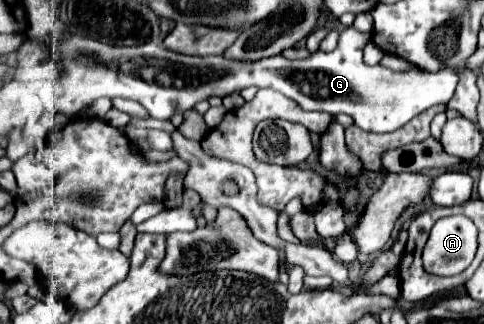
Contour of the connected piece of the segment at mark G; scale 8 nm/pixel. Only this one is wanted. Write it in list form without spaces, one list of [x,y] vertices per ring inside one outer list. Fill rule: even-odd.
[[[351,26],[341,30],[339,44],[333,52],[317,50],[301,60],[289,60],[277,54],[257,62],[227,60],[225,56],[185,56],[157,44],[133,48],[109,46],[71,32],[61,34],[61,40],[51,42],[51,46],[59,50],[59,58],[65,66],[65,74],[57,80],[57,86],[69,100],[65,102],[69,116],[75,116],[83,104],[87,106],[99,96],[121,96],[139,102],[153,118],[169,120],[171,114],[183,114],[209,96],[223,98],[235,90],[257,86],[273,88],[305,110],[349,114],[365,132],[393,132],[423,110],[451,100],[458,83],[455,69],[446,66],[439,72],[393,72],[381,64],[367,66],[363,62],[363,49],[370,40],[371,34],[360,33]]]

